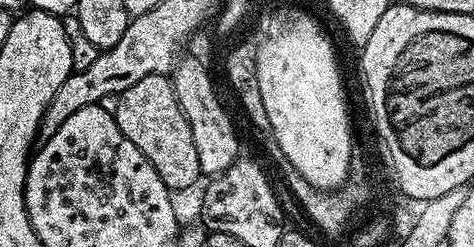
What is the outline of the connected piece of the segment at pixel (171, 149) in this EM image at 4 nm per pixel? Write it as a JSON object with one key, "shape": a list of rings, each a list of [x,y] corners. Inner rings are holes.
{"shape":[[[154,74],[137,80],[133,88],[118,95],[115,104],[113,113],[121,132],[129,140],[133,140],[133,144],[137,144],[139,151],[149,160],[149,164],[153,164],[168,190],[187,190],[195,181],[200,181],[193,132],[189,132],[189,120],[185,120],[177,104],[177,96],[173,92],[173,84],[168,75]]]}

